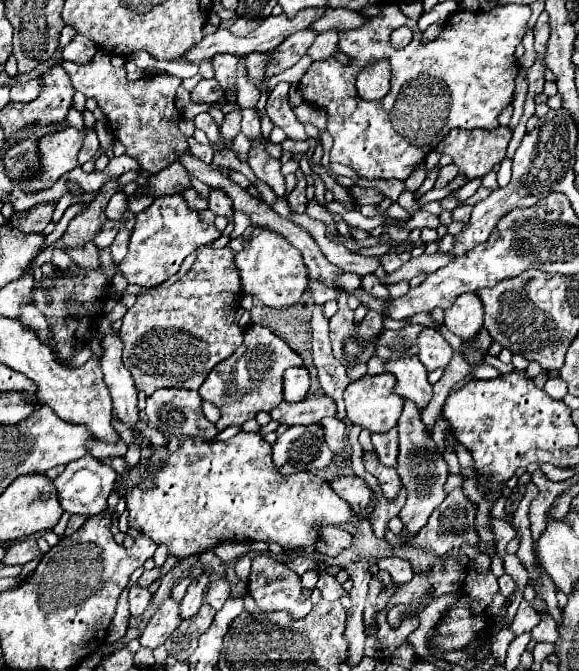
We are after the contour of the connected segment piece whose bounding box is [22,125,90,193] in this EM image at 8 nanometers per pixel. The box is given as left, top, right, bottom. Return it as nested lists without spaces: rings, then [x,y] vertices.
[[[66,125],[60,131],[46,133],[40,137],[40,173],[36,173],[32,179],[24,181],[22,187],[26,191],[42,191],[52,187],[64,173],[78,167],[78,151],[82,147],[82,141],[90,129],[76,129]]]

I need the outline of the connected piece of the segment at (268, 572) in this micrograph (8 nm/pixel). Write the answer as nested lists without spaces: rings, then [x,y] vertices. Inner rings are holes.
[[[256,555],[252,559],[252,573],[248,581],[248,593],[254,597],[260,611],[288,611],[294,619],[306,617],[312,609],[310,603],[310,591],[300,585],[300,577],[284,563],[268,557],[268,555]]]

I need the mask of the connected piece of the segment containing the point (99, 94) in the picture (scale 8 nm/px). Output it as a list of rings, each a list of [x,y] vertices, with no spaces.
[[[98,51],[88,63],[64,61],[62,67],[70,75],[74,89],[98,101],[98,107],[110,121],[114,137],[126,147],[126,155],[136,159],[150,175],[160,173],[164,167],[176,161],[178,155],[188,151],[186,137],[178,129],[182,119],[176,109],[176,89],[182,83],[178,77],[154,75],[130,81],[126,77],[126,69],[114,67],[110,57],[102,51]]]

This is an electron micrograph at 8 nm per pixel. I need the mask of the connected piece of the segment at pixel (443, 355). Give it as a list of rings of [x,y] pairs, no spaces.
[[[424,327],[418,335],[418,357],[424,363],[428,371],[434,371],[438,367],[446,367],[448,361],[452,359],[452,347],[444,337],[440,335],[438,329]]]

